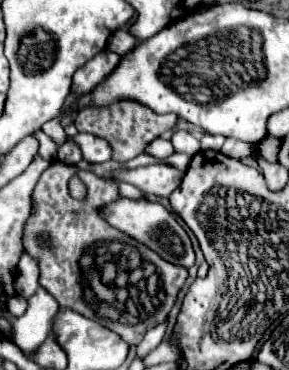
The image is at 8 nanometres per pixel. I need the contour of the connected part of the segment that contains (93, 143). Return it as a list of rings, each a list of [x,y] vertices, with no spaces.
[[[78,133],[75,136],[67,137],[78,137],[79,144],[82,144],[83,159],[90,161],[90,163],[104,163],[104,161],[108,161],[112,157],[108,143],[104,139],[100,139],[100,137],[94,137],[90,133]]]

